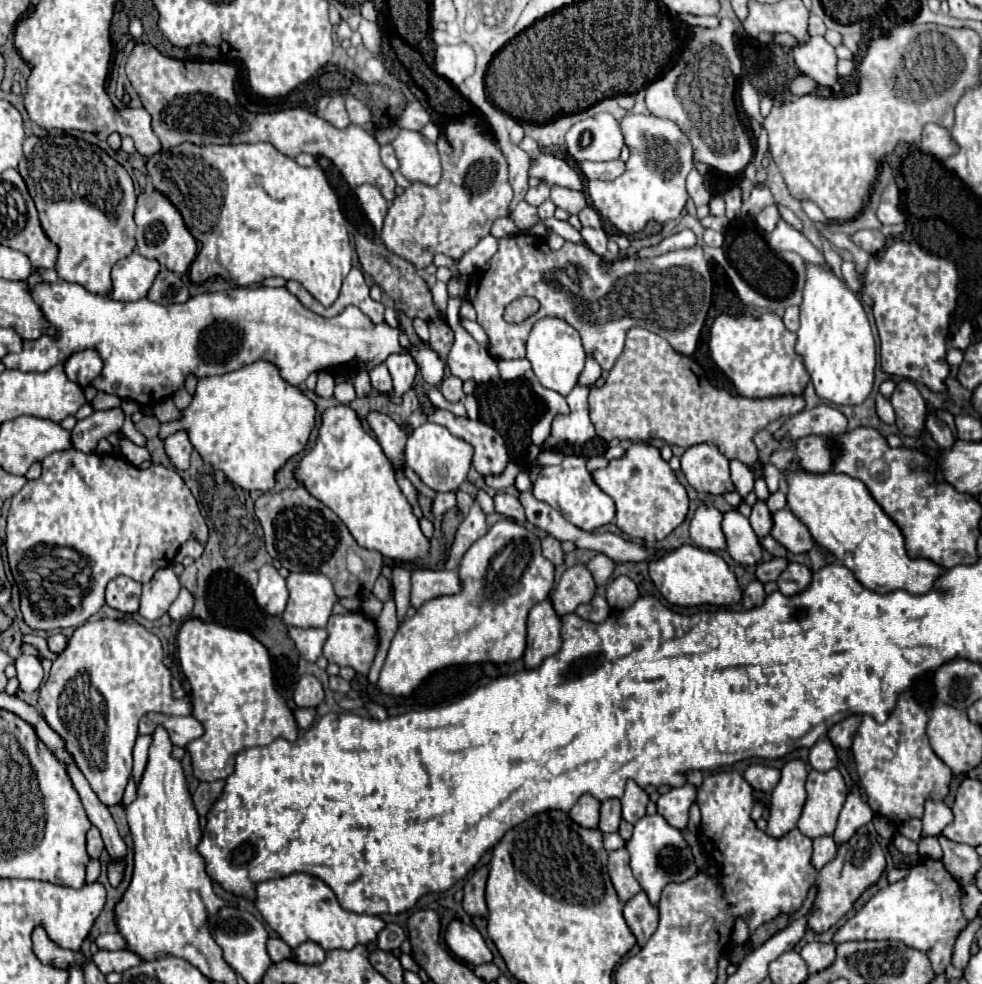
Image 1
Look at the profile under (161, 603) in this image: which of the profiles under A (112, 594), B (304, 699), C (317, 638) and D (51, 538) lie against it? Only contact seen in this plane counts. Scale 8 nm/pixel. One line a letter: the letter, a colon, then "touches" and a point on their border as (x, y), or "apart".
A: touches (139, 599)
B: apart
C: apart
D: touches (156, 571)

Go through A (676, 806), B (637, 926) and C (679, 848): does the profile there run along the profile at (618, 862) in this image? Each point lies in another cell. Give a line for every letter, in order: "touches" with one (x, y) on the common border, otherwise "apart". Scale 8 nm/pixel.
A: apart
B: touches (633, 896)
C: touches (631, 869)

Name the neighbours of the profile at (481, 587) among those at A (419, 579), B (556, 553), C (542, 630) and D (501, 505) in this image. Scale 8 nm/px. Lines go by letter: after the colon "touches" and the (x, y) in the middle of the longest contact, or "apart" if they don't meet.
A: touches (445, 595)
B: touches (543, 555)
C: touches (526, 624)
D: touches (512, 519)

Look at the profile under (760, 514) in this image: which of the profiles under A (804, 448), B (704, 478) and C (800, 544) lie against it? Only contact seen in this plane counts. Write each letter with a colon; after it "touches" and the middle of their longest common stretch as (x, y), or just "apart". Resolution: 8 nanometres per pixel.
A: apart
B: apart
C: touches (771, 524)

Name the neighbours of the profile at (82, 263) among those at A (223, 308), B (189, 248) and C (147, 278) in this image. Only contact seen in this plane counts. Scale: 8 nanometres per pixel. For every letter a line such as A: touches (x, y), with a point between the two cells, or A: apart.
A: touches (83, 287)
B: touches (135, 223)
C: touches (114, 265)

